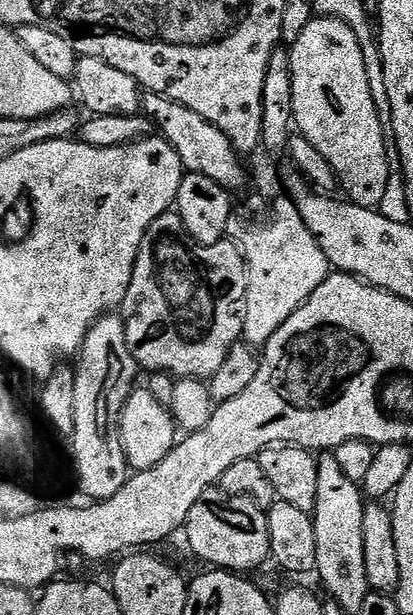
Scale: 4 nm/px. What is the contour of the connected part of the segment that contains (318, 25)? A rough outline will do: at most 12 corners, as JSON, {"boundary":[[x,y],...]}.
{"boundary":[[355,32],[291,44],[296,133],[354,206],[389,194],[391,146]]}

